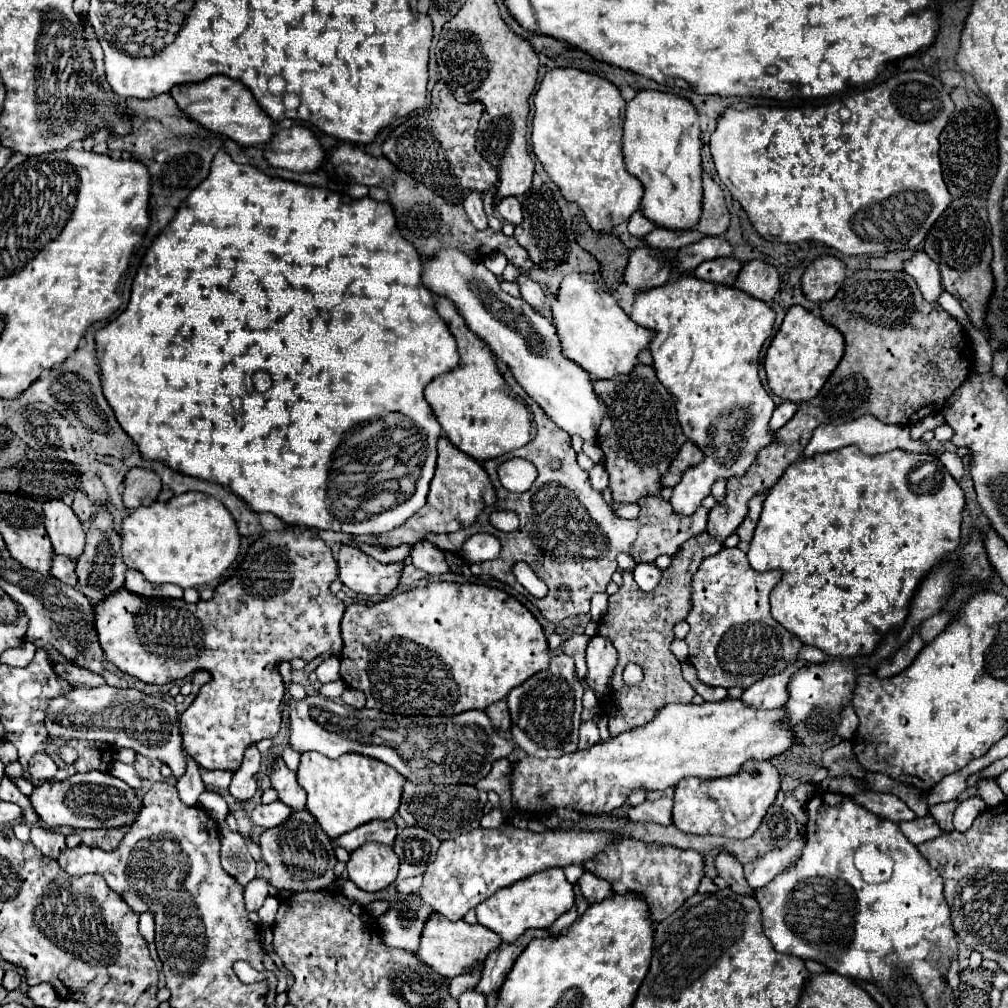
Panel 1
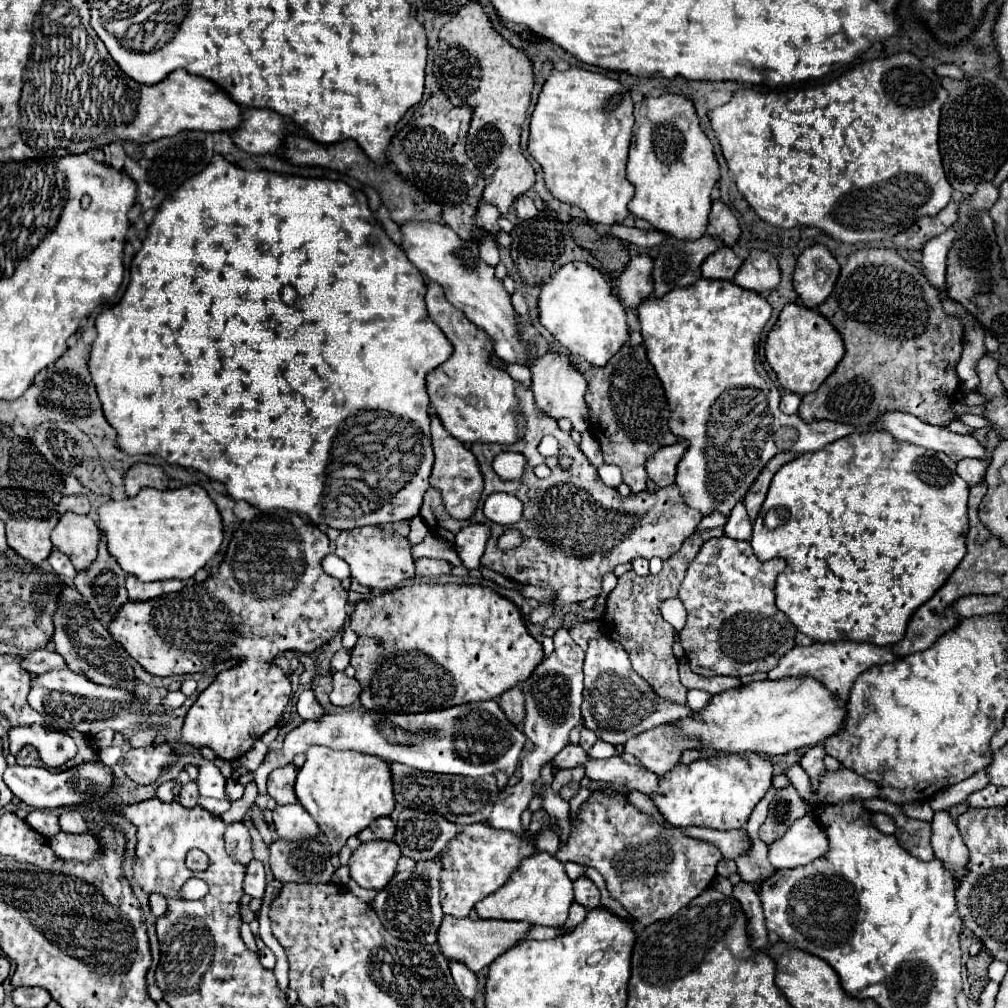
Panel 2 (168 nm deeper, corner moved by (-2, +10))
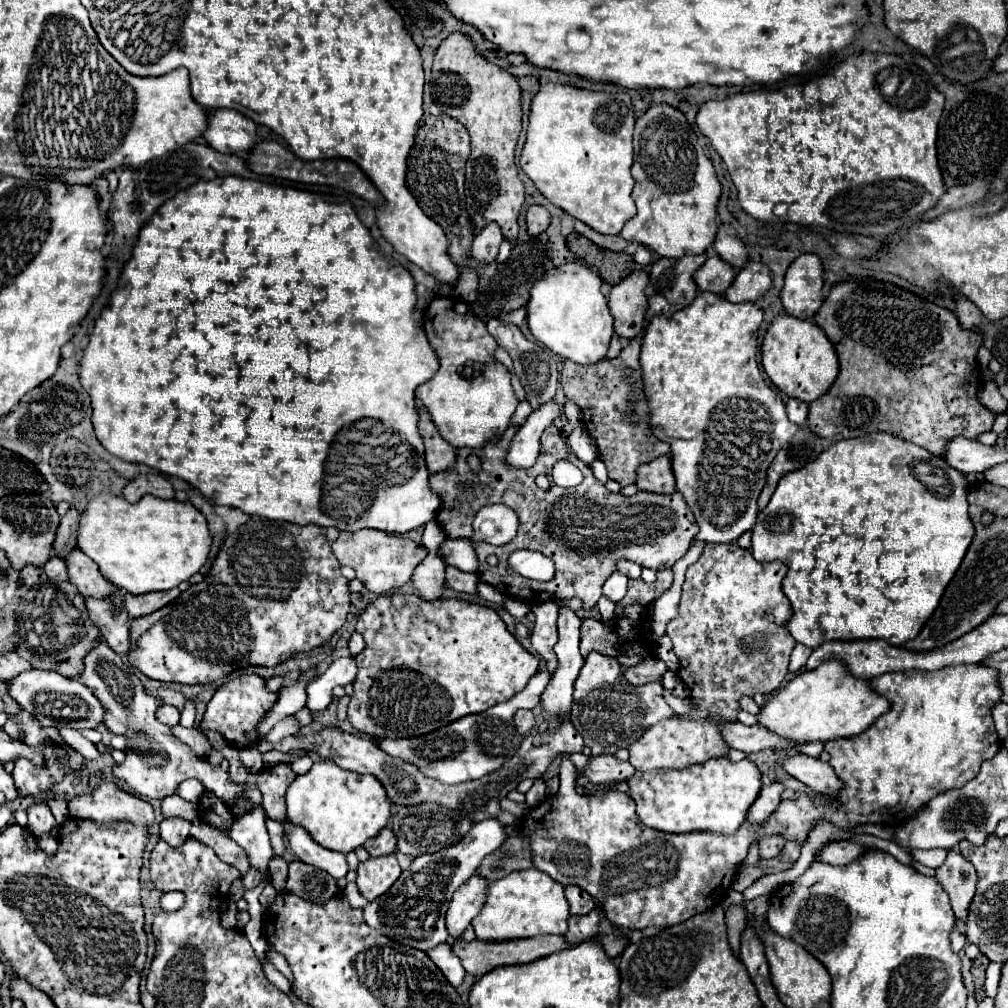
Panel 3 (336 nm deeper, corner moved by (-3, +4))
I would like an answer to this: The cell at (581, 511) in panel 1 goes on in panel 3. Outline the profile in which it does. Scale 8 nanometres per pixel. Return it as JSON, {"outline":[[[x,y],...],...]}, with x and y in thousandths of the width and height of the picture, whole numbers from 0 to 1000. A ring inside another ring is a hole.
{"outline":[[[504,425],[496,437],[484,438],[478,448],[462,444],[452,446],[452,458],[440,468],[427,472],[427,482],[433,490],[438,492],[438,506],[433,512],[437,524],[444,534],[468,534],[468,516],[478,502],[484,500],[500,500],[506,502],[516,514],[514,532],[502,542],[486,542],[480,538],[470,538],[470,546],[474,552],[474,571],[480,579],[490,581],[498,591],[516,595],[524,601],[542,595],[558,595],[558,593],[575,593],[579,597],[579,605],[587,605],[595,593],[597,579],[607,569],[607,562],[615,554],[623,554],[637,563],[659,565],[667,563],[671,556],[675,556],[688,532],[692,530],[692,520],[688,516],[687,506],[679,494],[669,490],[647,490],[647,488],[631,488],[629,492],[607,490],[601,486],[597,478],[593,478],[587,466],[563,450],[560,442],[560,433],[554,425],[542,425],[536,435],[536,452],[532,460],[524,466],[508,466],[500,458],[500,450],[506,435],[514,425]],[[472,450],[476,454],[476,468],[468,472],[468,464],[464,462],[464,452]],[[554,456],[563,456],[573,462],[579,470],[579,478],[571,484],[554,484],[548,480],[546,488],[540,488],[532,482],[532,472],[542,470],[548,472],[548,462]],[[510,546],[532,546],[544,552],[552,560],[552,571],[546,577],[534,577],[516,571],[504,562],[504,552]],[[492,550],[496,560],[484,562],[482,552]]]}

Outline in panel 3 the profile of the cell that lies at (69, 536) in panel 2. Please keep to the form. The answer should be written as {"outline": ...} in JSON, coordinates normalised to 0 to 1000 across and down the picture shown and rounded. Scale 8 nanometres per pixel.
{"outline":[[[73,546],[65,554],[69,577],[77,583],[77,587],[83,593],[107,593],[113,589],[113,583],[109,577],[103,577],[103,571],[99,569],[97,562],[85,552],[79,550],[79,546]]]}

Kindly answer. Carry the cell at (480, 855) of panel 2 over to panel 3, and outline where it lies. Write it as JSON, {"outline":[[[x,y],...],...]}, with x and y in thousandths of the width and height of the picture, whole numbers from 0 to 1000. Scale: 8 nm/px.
{"outline":[[[472,867],[460,879],[456,879],[456,883],[452,883],[442,905],[442,921],[446,931],[458,929],[460,923],[466,919],[468,911],[476,905],[480,897],[482,881],[484,881],[484,875]]]}

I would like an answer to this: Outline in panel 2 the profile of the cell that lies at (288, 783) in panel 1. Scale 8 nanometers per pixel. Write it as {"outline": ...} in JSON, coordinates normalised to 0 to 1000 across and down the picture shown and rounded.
{"outline":[[[285,758],[281,762],[275,762],[265,772],[265,786],[269,792],[275,794],[275,798],[293,798],[293,770],[297,762],[293,758]]]}

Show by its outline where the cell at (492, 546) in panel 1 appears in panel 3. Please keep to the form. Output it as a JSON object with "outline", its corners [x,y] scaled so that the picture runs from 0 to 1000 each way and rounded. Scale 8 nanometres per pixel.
{"outline":[[[452,534],[440,536],[435,544],[435,550],[444,562],[452,562],[460,567],[472,567],[472,548],[468,546],[468,538]]]}

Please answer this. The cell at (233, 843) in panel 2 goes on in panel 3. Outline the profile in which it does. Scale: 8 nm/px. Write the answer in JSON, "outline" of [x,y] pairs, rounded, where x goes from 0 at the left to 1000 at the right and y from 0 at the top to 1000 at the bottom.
{"outline":[[[194,813],[188,821],[188,829],[192,833],[208,839],[220,855],[224,855],[224,857],[232,859],[234,863],[238,863],[240,869],[246,865],[248,855],[246,855],[242,843],[232,833],[228,833],[224,827],[220,827],[218,823],[210,823],[210,819],[202,819],[202,815]]]}

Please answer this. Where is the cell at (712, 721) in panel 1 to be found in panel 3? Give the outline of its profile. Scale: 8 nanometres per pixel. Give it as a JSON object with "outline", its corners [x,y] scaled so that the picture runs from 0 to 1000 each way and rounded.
{"outline":[[[821,655],[810,665],[790,669],[790,673],[774,683],[754,704],[752,716],[782,734],[821,736],[825,732],[841,732],[857,726],[881,704],[883,696],[865,685],[863,675],[849,673],[833,655]]]}

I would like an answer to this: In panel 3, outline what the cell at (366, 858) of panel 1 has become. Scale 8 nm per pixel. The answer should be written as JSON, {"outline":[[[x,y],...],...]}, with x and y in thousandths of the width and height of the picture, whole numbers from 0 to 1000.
{"outline":[[[391,847],[365,851],[363,855],[355,857],[355,883],[363,893],[373,893],[397,871],[397,865],[399,863]]]}

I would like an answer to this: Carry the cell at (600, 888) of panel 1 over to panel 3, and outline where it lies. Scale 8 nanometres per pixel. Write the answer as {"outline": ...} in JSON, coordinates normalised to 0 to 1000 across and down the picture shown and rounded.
{"outline":[[[562,879],[560,881],[563,897],[565,897],[565,907],[583,907],[591,897],[589,891],[581,885],[577,885],[573,879]]]}

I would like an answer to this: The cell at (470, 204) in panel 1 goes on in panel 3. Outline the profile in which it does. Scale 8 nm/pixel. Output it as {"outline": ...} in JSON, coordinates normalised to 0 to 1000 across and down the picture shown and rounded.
{"outline":[[[490,222],[488,224],[482,224],[474,234],[470,234],[470,240],[468,240],[468,246],[466,246],[466,256],[474,262],[488,262],[494,254],[494,244],[498,240],[498,232],[496,232],[496,226],[492,226]]]}

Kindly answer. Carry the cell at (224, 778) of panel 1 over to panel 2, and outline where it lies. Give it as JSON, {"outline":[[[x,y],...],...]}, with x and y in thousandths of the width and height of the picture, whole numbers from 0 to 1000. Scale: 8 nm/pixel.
{"outline":[[[255,736],[247,746],[244,746],[239,752],[235,754],[237,759],[245,762],[247,765],[253,765],[263,750],[263,740],[259,736]]]}

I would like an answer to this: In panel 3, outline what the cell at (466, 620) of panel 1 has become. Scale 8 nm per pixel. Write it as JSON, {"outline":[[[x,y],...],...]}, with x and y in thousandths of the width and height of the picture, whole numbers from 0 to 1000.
{"outline":[[[387,589],[387,591],[375,591],[371,597],[367,597],[361,607],[355,613],[353,619],[353,627],[357,627],[363,635],[363,643],[353,651],[353,659],[355,659],[355,671],[351,675],[351,688],[347,692],[345,698],[345,714],[349,716],[349,720],[355,726],[363,726],[369,732],[411,732],[411,730],[421,730],[425,726],[431,726],[454,712],[466,710],[466,708],[474,708],[478,704],[484,704],[490,698],[502,696],[506,694],[510,688],[514,688],[516,685],[520,685],[520,681],[524,679],[524,675],[534,667],[534,655],[532,651],[528,651],[526,647],[522,647],[514,635],[502,625],[502,619],[496,615],[496,611],[484,603],[484,601],[476,601],[476,599],[466,599],[460,595],[433,595],[433,597],[421,597],[417,593],[413,593],[413,589],[401,591],[401,589]]]}

